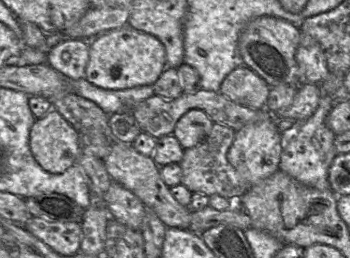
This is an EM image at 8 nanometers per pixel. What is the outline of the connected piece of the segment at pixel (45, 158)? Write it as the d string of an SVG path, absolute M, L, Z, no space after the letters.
M52 108L33 123L29 146L35 160L45 171L63 173L77 163L80 155L80 134Z

